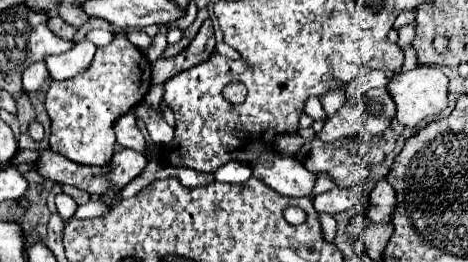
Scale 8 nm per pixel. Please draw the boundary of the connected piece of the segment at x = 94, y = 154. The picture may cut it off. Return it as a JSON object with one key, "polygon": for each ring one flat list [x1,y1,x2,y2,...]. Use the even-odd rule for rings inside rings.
{"polygon":[[115,33,113,41,105,47,97,47,91,65,79,75,65,81,51,81,45,95,45,109,51,119,49,149,79,163,79,165,103,165,113,157,115,131,113,123,137,107,151,87,151,63,147,57,127,39,125,33]]}

